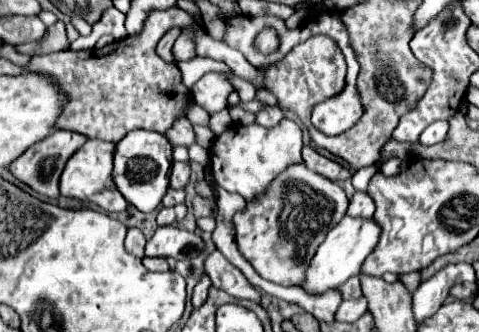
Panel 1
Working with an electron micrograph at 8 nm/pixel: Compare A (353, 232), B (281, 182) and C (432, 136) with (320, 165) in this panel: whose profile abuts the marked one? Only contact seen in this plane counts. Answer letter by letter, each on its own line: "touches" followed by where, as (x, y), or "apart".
A: apart
B: touches (319, 174)
C: apart

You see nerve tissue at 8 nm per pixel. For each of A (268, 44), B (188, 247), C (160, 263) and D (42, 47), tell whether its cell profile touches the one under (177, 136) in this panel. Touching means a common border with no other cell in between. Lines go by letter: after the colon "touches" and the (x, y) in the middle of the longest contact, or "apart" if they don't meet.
A: apart
B: apart
C: apart
D: apart

